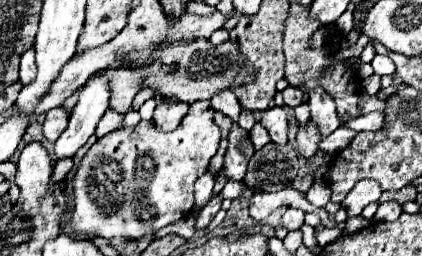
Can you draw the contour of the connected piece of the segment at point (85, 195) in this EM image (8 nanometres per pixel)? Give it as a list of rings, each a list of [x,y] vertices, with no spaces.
[[[209,100],[191,104],[187,116],[173,132],[159,132],[151,122],[141,122],[135,128],[119,128],[99,138],[81,160],[73,178],[75,206],[71,212],[71,226],[79,236],[101,238],[141,238],[157,232],[167,224],[177,222],[193,210],[193,184],[207,172],[209,160],[215,156],[221,140],[221,130],[213,122],[213,106]]]

